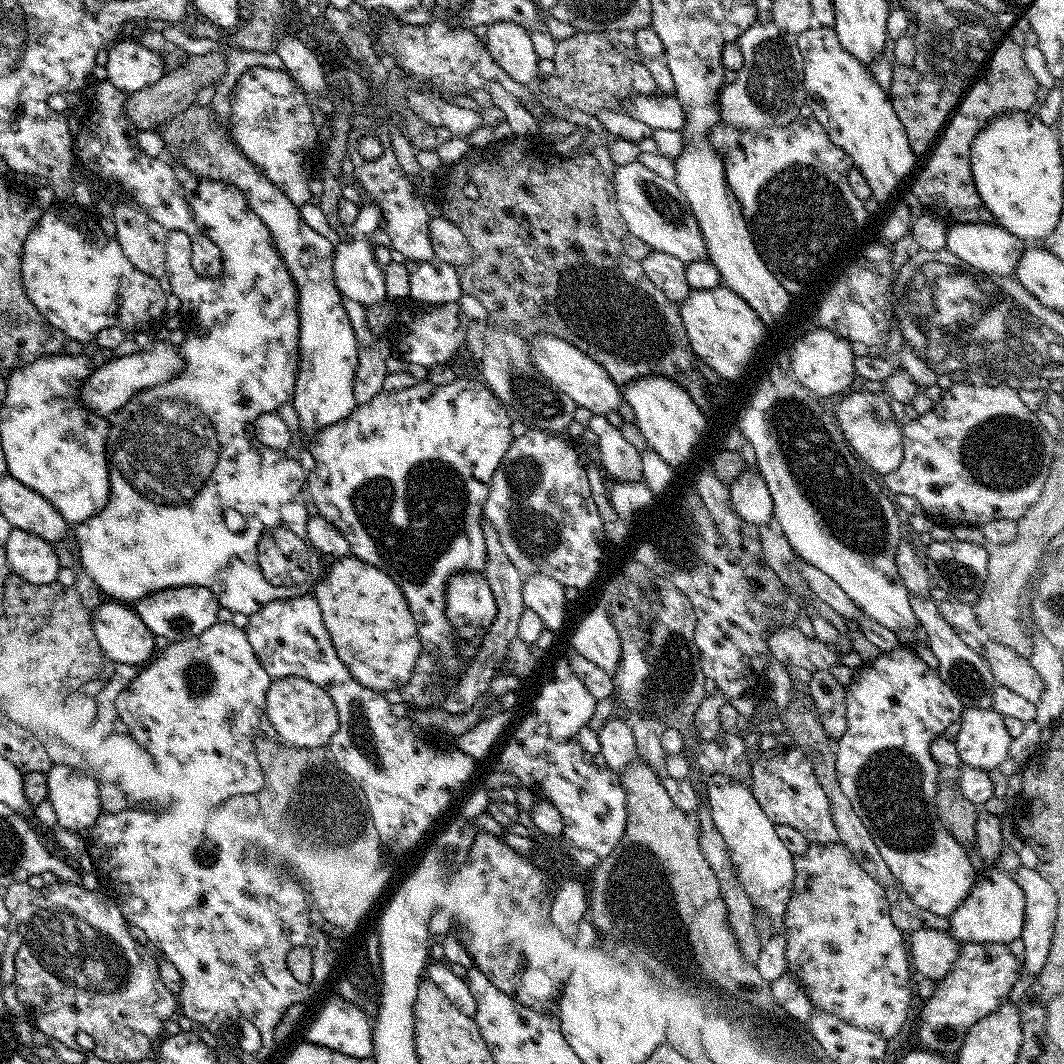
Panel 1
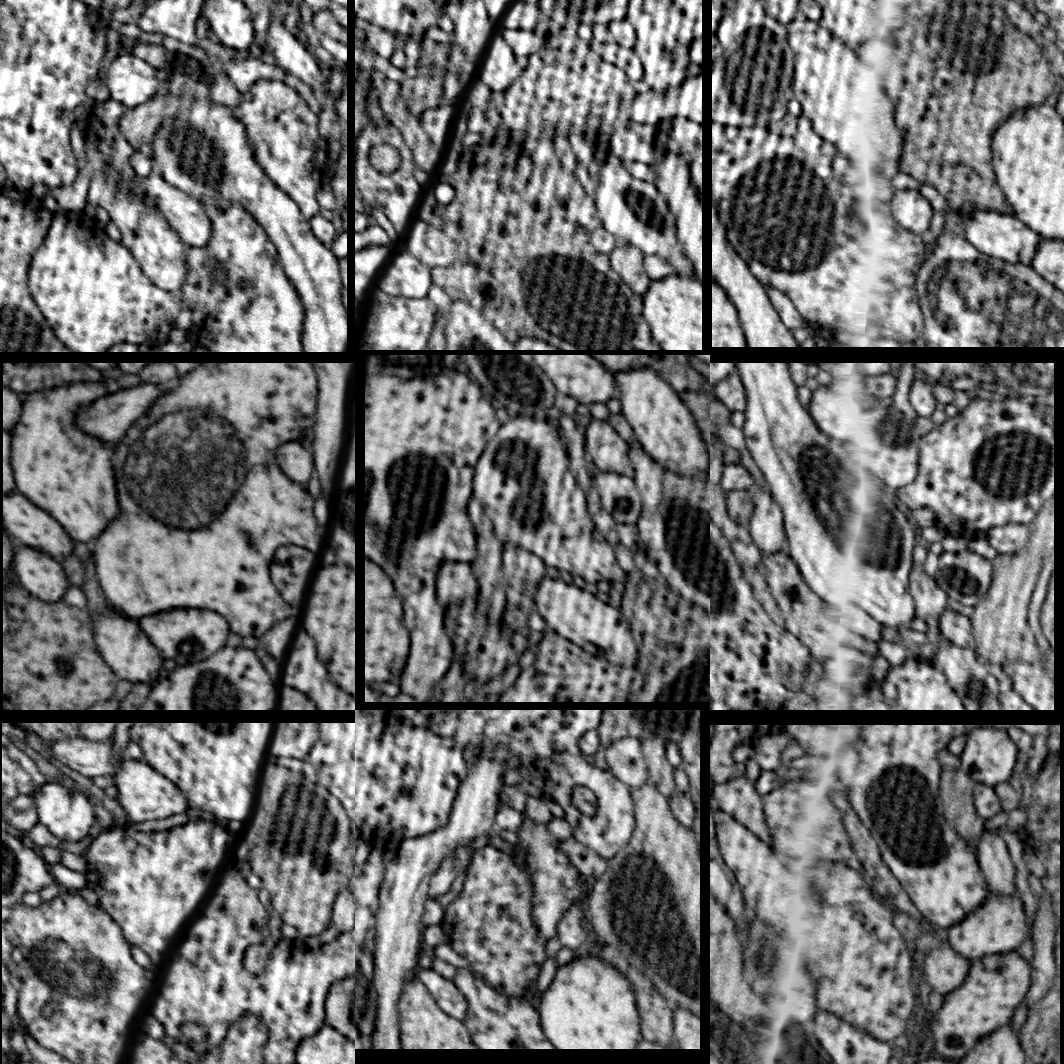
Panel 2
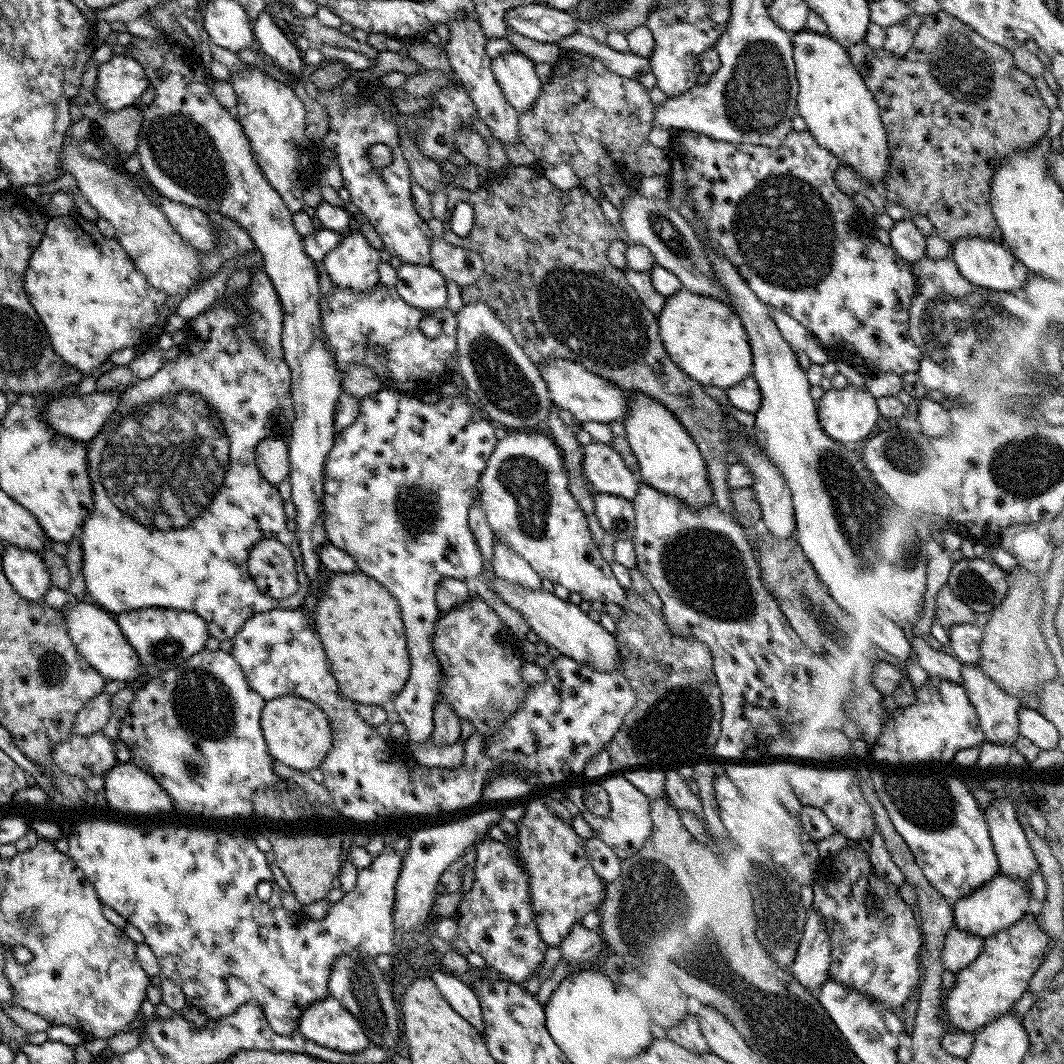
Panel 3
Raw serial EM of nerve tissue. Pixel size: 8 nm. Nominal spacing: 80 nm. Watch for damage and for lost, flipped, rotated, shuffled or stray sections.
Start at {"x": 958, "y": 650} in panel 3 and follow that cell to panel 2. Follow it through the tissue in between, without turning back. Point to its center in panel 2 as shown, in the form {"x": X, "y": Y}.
{"x": 957, "y": 627}

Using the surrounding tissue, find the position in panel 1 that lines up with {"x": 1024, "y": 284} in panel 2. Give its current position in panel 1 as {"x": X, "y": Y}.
{"x": 999, "y": 287}

